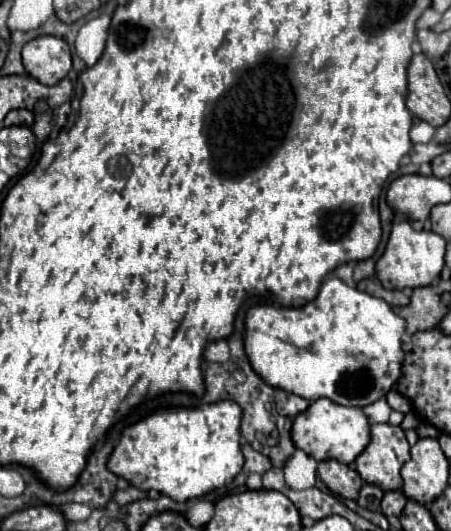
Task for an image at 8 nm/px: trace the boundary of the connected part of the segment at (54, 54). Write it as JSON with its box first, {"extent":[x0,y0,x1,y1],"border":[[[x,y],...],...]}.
{"extent":[22,36,72,84],"border":[[[38,36],[22,48],[22,64],[38,82],[56,84],[70,72],[72,56],[66,40],[58,36]]]}

